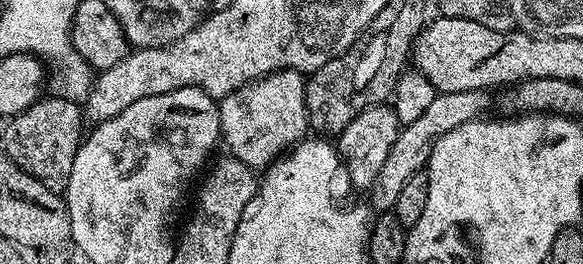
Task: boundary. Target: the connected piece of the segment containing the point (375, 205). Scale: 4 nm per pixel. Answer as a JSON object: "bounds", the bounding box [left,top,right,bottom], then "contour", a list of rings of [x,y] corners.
{"bounds":[370,90,493,212],"contour":[[[471,90],[470,92],[437,93],[434,100],[414,120],[414,124],[403,127],[400,135],[394,140],[394,148],[390,148],[390,156],[386,156],[382,164],[382,172],[378,172],[378,180],[374,180],[370,191],[370,206],[376,212],[388,212],[395,207],[398,195],[402,192],[402,184],[410,180],[410,176],[421,173],[427,167],[428,157],[434,144],[446,132],[458,128],[467,122],[474,122],[485,117],[484,112],[491,106],[493,95],[487,90]]]}

